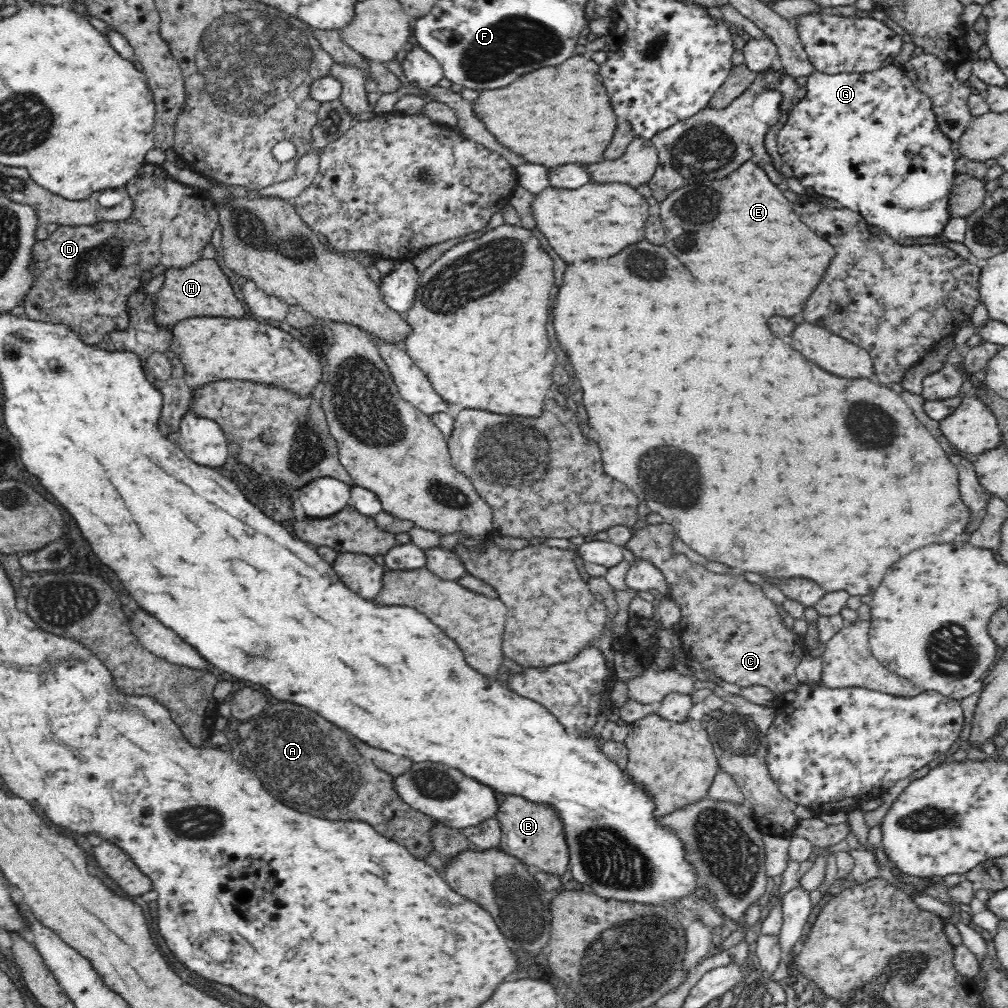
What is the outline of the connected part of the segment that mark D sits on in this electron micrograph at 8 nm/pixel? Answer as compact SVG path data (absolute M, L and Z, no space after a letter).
M148 163L142 166L142 170L138 172L136 178L128 181L124 186L129 192L133 200L133 211L131 215L122 221L114 221L112 224L106 224L106 230L96 230L96 224L80 225L80 226L64 226L60 225L54 232L50 233L46 240L36 241L32 246L32 262L36 263L34 271L39 278L34 282L34 286L30 288L26 298L24 298L25 313L30 320L48 321L52 324L65 324L67 328L71 328L71 332L79 337L84 344L91 346L96 345L103 340L105 336L110 336L112 331L123 331L129 325L129 316L127 313L127 300L131 294L140 290L152 278L162 275L164 270L168 267L186 268L190 266L195 260L200 260L202 256L202 249L206 243L210 243L212 232L219 223L218 211L214 200L212 199L209 190L202 187L190 187L183 185L174 177L170 176L166 169L161 165Z

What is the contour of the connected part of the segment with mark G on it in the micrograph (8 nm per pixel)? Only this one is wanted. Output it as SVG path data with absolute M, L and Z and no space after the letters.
M895 65L883 66L880 70L864 73L826 74L814 71L808 76L807 84L802 90L801 99L792 108L788 119L777 135L777 148L786 165L793 169L793 176L805 188L810 186L817 194L838 200L842 206L860 212L864 220L871 226L878 226L882 232L892 238L918 238L919 236L940 236L944 227L951 219L949 215L949 196L955 177L955 158L952 153L952 143L939 128L936 115L932 109L932 101Z

